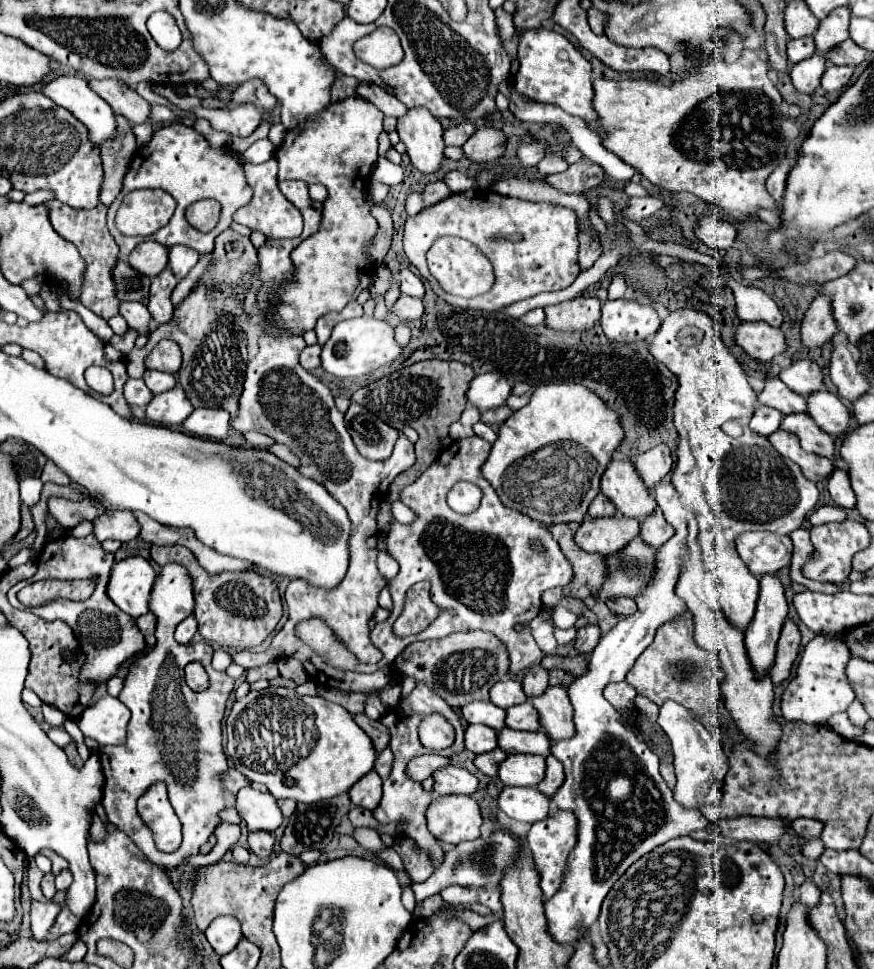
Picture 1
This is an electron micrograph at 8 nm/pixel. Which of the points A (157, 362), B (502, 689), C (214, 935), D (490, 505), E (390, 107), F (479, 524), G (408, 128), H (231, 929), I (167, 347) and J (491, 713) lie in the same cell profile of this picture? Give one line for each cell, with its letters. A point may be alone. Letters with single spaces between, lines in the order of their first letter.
A I
B
C H
D F
E
G
J

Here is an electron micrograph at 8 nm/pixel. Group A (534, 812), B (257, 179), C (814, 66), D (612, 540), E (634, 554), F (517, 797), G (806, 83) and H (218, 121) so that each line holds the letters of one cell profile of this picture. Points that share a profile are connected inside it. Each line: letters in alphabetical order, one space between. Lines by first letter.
A F
B
C G
D
E
H

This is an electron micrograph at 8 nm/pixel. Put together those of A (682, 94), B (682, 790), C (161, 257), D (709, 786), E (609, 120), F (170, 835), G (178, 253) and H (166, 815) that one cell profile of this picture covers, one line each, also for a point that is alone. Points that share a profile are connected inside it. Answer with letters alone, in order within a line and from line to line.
A E
B D
C
F H
G

